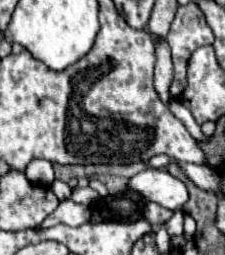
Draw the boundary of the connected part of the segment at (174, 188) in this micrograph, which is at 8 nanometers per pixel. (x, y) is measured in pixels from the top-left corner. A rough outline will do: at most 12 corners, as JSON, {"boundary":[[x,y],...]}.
{"boundary":[[146,169],[126,187],[170,211],[188,201],[166,169]]}

